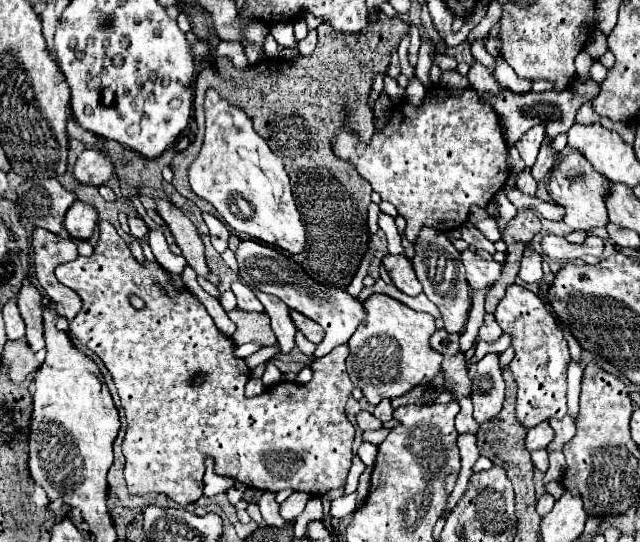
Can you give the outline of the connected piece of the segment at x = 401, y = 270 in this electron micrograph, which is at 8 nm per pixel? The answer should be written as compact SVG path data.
M386 255L386 259L382 259L384 269L388 271L388 275L392 277L394 285L406 293L406 295L418 295L422 293L422 285L412 269L412 263L402 257L402 255Z

